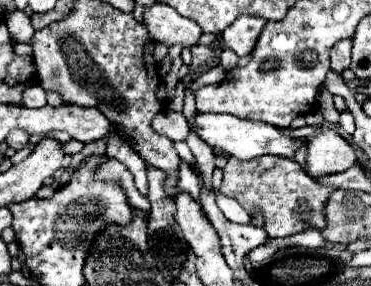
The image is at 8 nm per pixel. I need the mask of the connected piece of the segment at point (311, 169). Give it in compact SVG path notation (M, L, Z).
M335 130L319 132L309 140L307 148L307 174L323 176L341 172L341 168L351 168L355 164L355 152L351 144L339 136Z

